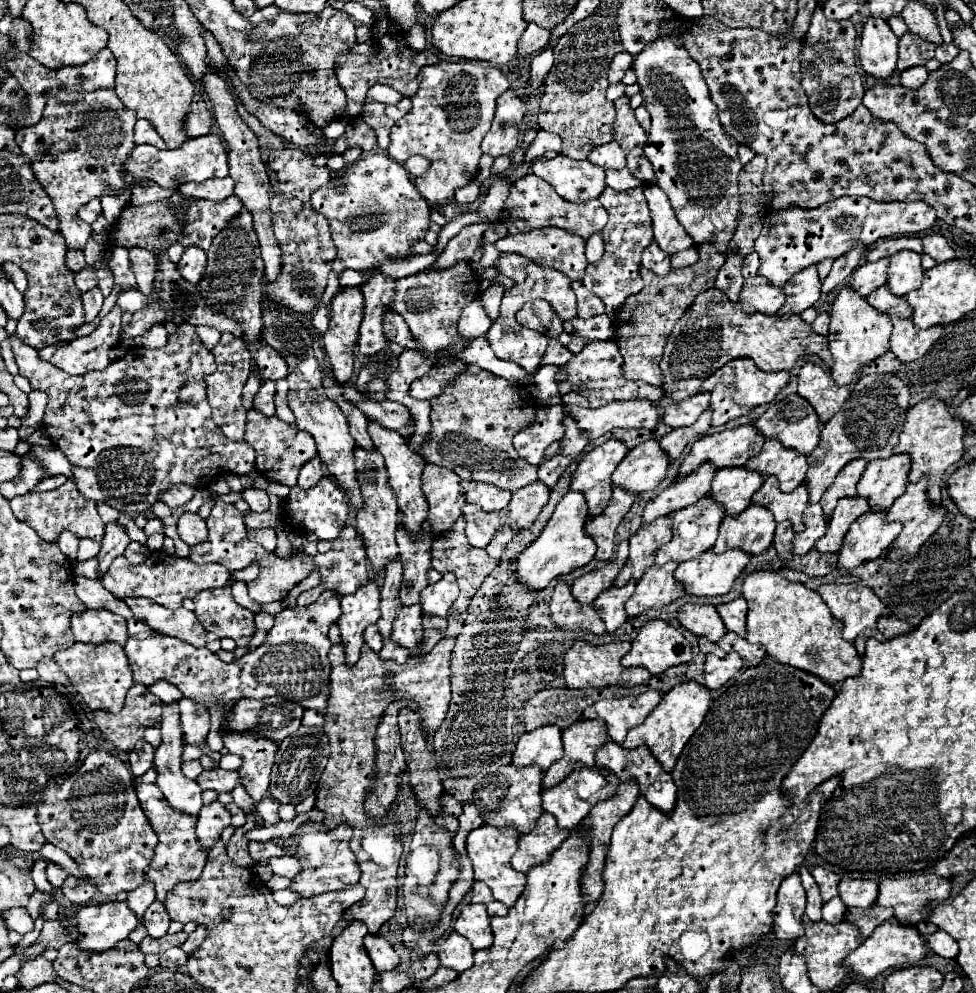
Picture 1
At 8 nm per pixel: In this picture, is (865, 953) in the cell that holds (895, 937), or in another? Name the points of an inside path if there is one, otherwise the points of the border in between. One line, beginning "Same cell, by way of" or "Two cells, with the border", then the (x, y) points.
Same cell, by way of (881, 950)

